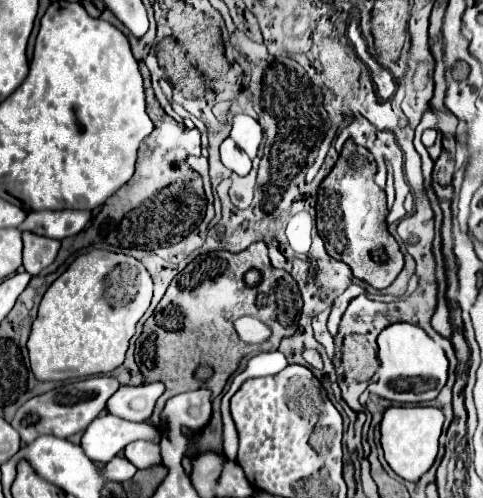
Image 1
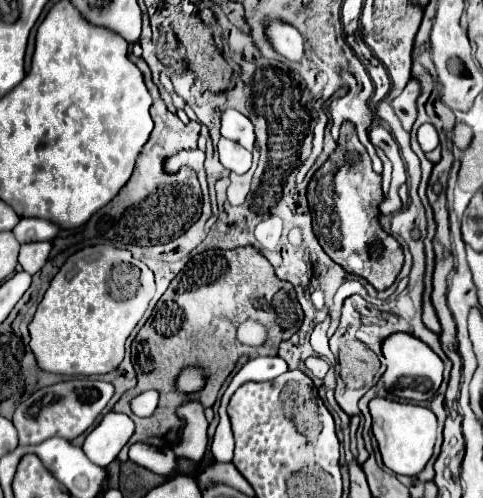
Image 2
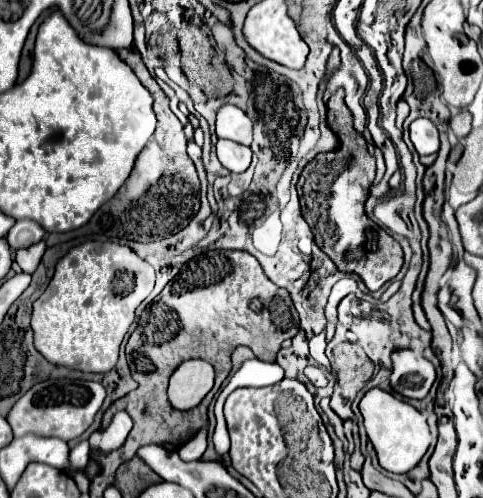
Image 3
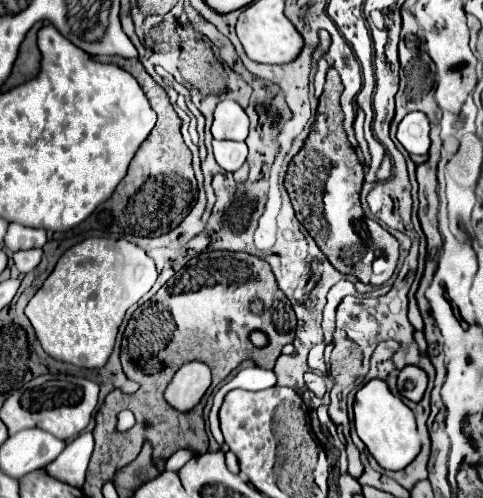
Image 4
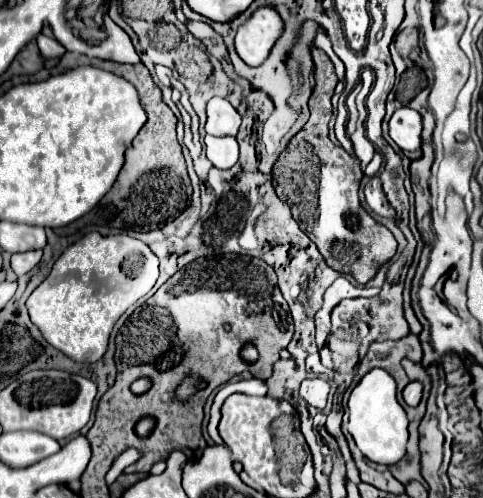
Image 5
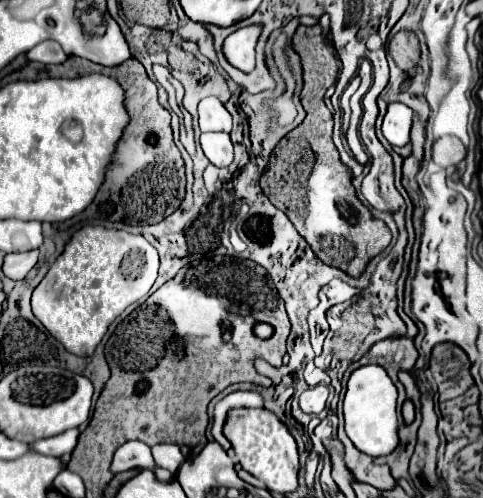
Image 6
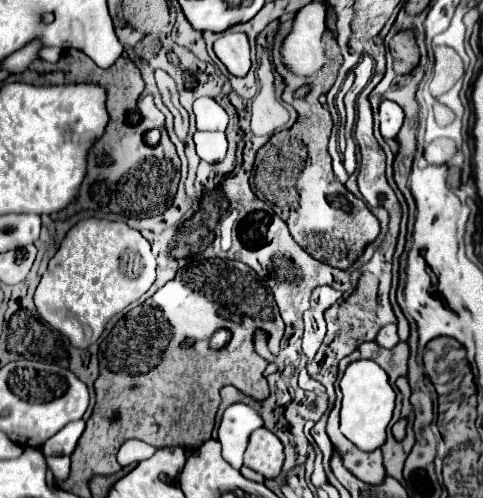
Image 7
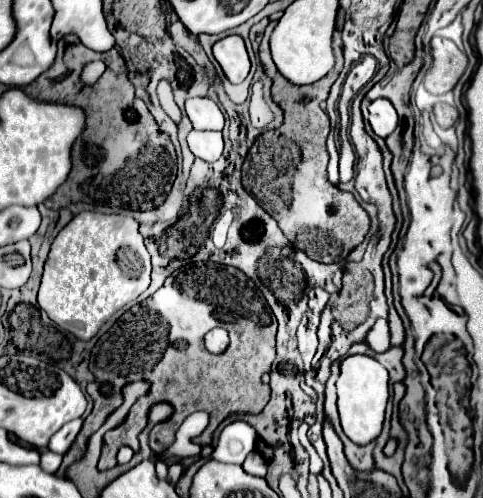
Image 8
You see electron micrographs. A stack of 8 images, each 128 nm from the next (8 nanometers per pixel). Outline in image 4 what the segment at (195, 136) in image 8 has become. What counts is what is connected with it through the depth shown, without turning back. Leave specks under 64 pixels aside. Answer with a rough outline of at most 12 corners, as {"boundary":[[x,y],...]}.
{"boundary":[[212,140],[218,166],[238,170],[248,154],[244,142]]}

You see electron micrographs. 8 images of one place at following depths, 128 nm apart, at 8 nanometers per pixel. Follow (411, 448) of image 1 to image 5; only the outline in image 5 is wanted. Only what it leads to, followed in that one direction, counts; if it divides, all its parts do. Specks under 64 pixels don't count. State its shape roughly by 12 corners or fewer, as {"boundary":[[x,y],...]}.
{"boundary":[[366,372],[348,398],[348,432],[372,462],[406,454],[396,382]]}

